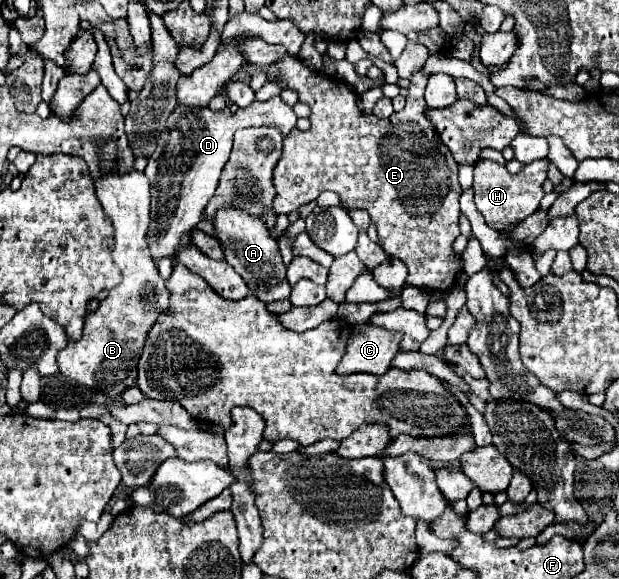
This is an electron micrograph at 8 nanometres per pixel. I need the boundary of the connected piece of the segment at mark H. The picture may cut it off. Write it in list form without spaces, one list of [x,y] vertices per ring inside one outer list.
[[[478,160],[474,164],[474,202],[478,212],[484,216],[486,224],[496,232],[504,232],[510,224],[522,222],[526,216],[534,214],[540,208],[540,200],[544,196],[542,182],[546,180],[548,160],[536,160],[526,164],[522,172],[510,174],[504,166],[492,160]]]

